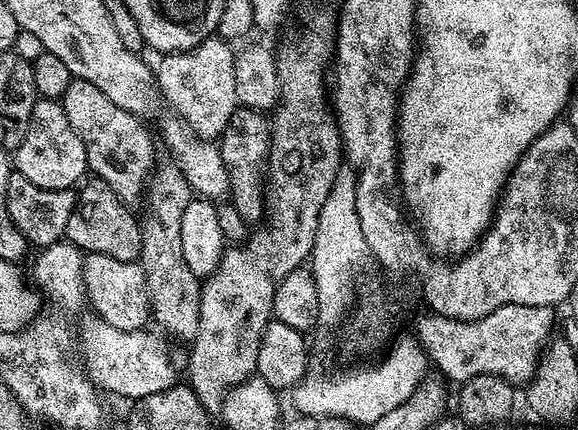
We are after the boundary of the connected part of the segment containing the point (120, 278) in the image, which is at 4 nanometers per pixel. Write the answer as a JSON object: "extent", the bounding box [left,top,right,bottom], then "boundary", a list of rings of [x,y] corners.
{"extent":[81,252,150,330],"boundary":[[[91,252],[85,256],[81,273],[88,307],[93,307],[90,309],[103,322],[119,330],[142,330],[150,323],[149,291],[138,261],[119,262],[119,258],[107,258],[107,254]]]}

